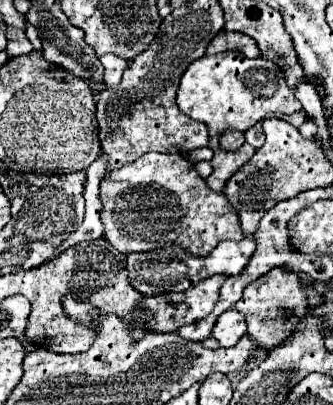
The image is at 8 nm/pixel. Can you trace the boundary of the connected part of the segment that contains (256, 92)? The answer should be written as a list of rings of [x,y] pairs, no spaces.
[[[238,51],[204,55],[202,59],[190,63],[186,73],[182,75],[176,103],[190,119],[202,121],[208,127],[208,147],[214,151],[214,159],[210,163],[214,171],[206,179],[206,183],[216,193],[222,193],[230,175],[234,175],[234,171],[238,171],[254,155],[254,147],[250,147],[248,143],[244,143],[238,151],[224,151],[220,147],[220,135],[228,129],[246,131],[262,119],[274,115],[290,115],[292,111],[298,111],[302,107],[300,101],[294,97],[292,89],[288,87],[282,69],[276,63],[270,63],[270,59],[262,57],[246,59]]]

